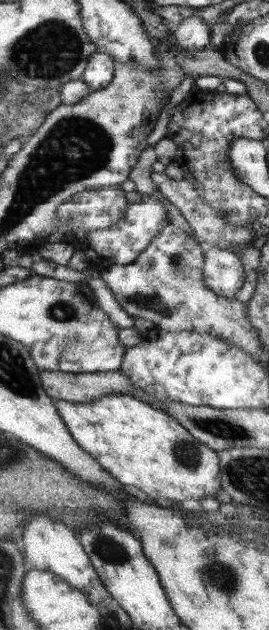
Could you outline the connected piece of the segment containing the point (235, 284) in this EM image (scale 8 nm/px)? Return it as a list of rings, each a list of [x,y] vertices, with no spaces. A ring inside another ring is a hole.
[[[218,247],[205,255],[206,285],[224,297],[236,298],[247,278],[241,256]]]

